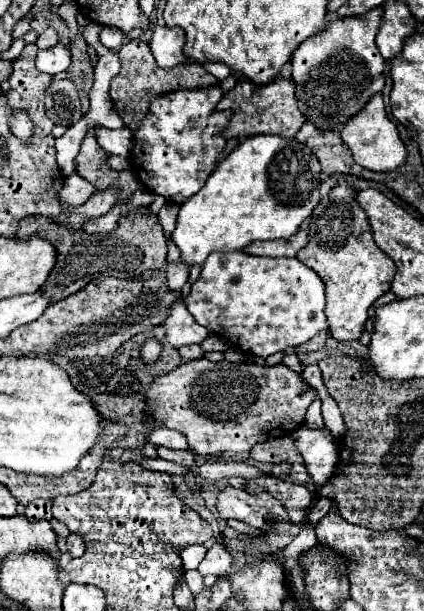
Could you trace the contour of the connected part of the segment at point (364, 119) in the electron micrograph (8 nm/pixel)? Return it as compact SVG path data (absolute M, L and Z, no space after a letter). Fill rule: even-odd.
M375 94L375 98L367 104L367 110L363 110L363 114L357 114L355 118L351 118L351 122L347 122L347 126L343 126L341 138L349 146L355 162L367 170L389 172L397 170L401 164L407 162L407 148L399 138L397 126L389 120L385 112L381 94Z

